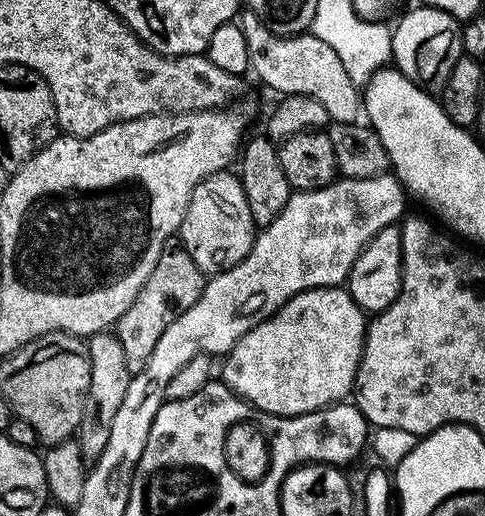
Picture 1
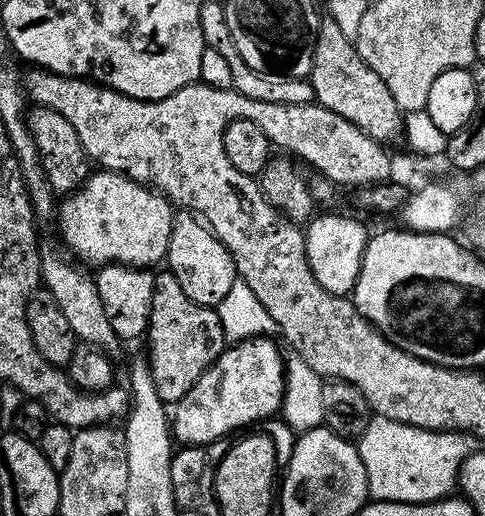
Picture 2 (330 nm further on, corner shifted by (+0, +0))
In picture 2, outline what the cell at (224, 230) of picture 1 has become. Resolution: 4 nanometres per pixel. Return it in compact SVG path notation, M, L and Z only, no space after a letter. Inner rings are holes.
M180 210L172 217L170 246L166 257L167 271L178 278L182 291L194 302L216 308L226 298L230 286L238 279L230 250L212 233L211 228L194 212Z

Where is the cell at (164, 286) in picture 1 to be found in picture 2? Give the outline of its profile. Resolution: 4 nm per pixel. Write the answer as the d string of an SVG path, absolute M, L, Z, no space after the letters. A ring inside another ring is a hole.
M167 270L157 271L154 282L154 302L150 306L150 322L146 333L148 368L158 390L158 398L165 405L175 406L202 378L202 374L224 352L226 341L220 313L216 308L194 302Z

